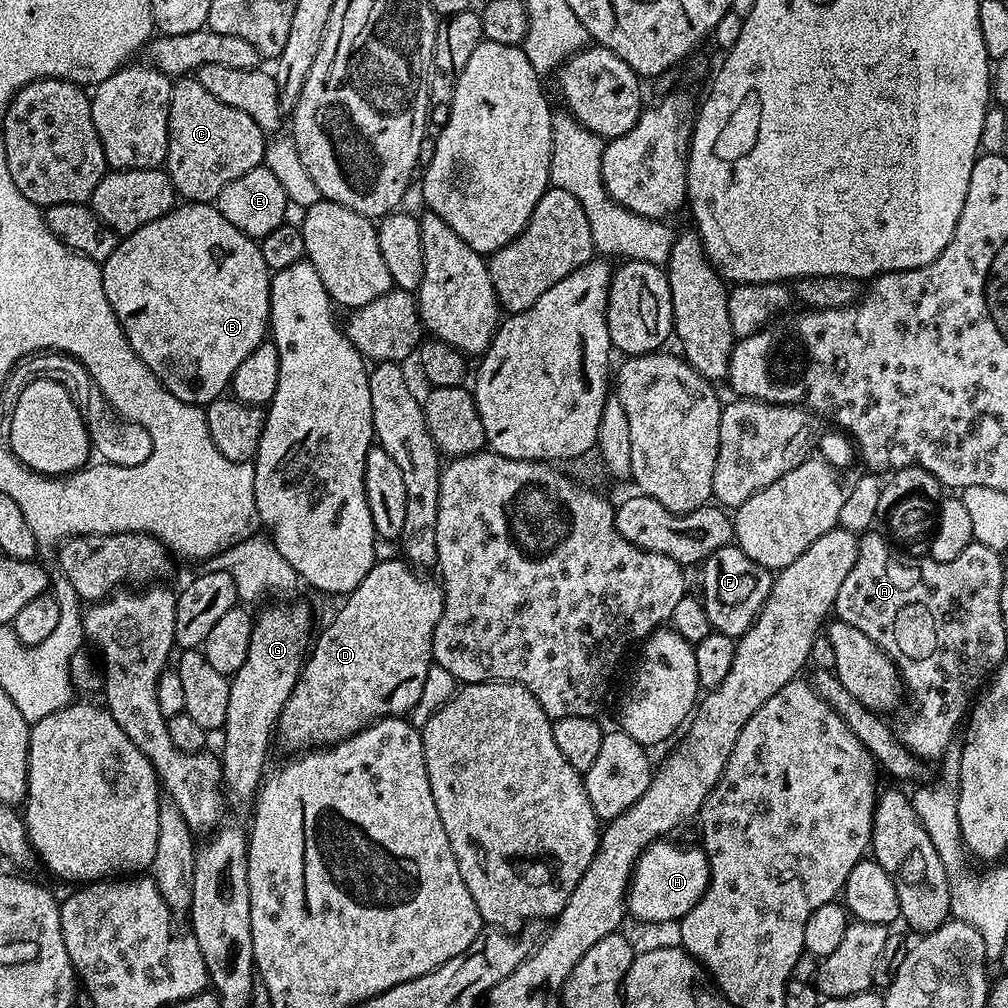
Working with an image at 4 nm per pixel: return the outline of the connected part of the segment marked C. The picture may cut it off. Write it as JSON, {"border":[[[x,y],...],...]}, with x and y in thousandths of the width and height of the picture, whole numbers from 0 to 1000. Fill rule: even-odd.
{"border":[[[179,77],[171,84],[167,114],[167,158],[165,170],[175,186],[176,195],[192,202],[208,202],[224,181],[240,177],[262,162],[264,133],[240,109],[216,101],[192,77]]]}

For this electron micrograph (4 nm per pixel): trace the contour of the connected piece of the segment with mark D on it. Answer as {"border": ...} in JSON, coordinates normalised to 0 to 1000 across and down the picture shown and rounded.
{"border":[[[378,555],[376,558],[370,560],[367,569],[363,569],[363,573],[359,573],[359,577],[355,577],[355,581],[350,587],[344,588],[343,594],[340,596],[342,599],[334,605],[333,612],[318,627],[316,624],[315,630],[313,632],[312,638],[305,648],[302,661],[298,665],[296,677],[292,681],[292,685],[288,688],[284,700],[280,704],[276,719],[277,737],[279,734],[284,741],[294,742],[290,744],[328,740],[339,736],[351,729],[352,726],[357,726],[358,723],[365,721],[365,719],[373,714],[381,713],[383,710],[404,711],[408,707],[409,701],[419,692],[419,685],[423,681],[425,666],[431,657],[429,653],[431,625],[435,621],[435,613],[438,613],[438,609],[440,608],[440,584],[432,574],[429,574],[430,576],[424,575],[421,572],[424,570],[416,569],[411,563],[402,559],[400,555],[380,556]]]}

